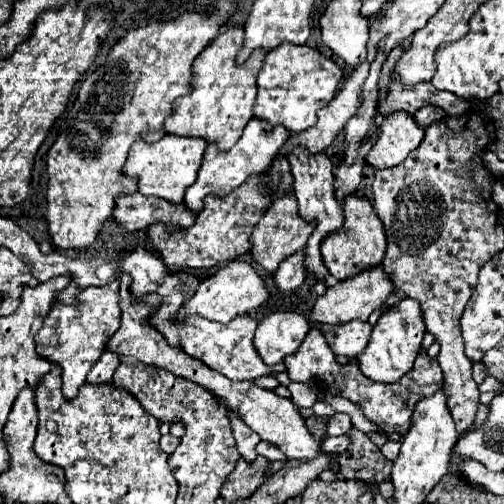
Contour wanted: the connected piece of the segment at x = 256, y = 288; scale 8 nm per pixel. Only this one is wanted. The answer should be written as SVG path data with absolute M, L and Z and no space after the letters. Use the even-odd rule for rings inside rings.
M231 260L225 266L221 266L213 276L205 278L199 284L197 292L193 294L193 298L189 302L185 302L179 316L185 318L189 314L199 314L203 318L227 324L235 316L247 314L249 310L259 308L261 304L267 302L267 298L269 298L269 290L267 290L265 280L257 272L257 268L251 262L245 262L245 260Z

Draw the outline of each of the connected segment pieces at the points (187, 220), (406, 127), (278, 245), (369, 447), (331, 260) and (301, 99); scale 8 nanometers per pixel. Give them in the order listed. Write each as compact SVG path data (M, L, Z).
M141 192L119 194L115 200L113 216L127 232L145 230L155 222L167 224L169 230L179 230L195 224L197 220L197 214L193 214L185 202L171 204L163 198L145 196Z
M395 112L385 116L379 124L379 138L367 154L367 162L375 168L389 168L401 164L411 150L415 150L425 136L413 114Z
M287 192L281 198L275 198L273 204L269 206L269 210L265 212L263 220L259 220L259 224L255 226L253 234L251 234L251 254L253 258L267 270L267 272L275 272L279 262L285 260L287 256L295 254L297 250L301 250L307 242L307 238L311 236L311 232L315 230L317 222L315 220L303 220L303 216L299 216L297 210L297 196L295 192Z
M351 428L347 432L349 450L339 456L339 474L347 480L363 480L371 484L381 484L385 480L391 480L391 468L393 462L385 458L381 452L377 452L377 446L371 442L371 438Z
M349 194L343 200L343 214L345 214L345 224L343 228L331 232L329 236L323 238L321 242L321 256L323 262L329 270L331 276L335 276L337 280L345 280L355 276L361 270L367 270L371 266L381 264L383 256L385 256L385 232L383 232L383 224L379 220L379 216L375 214L371 202L367 196L357 196L357 194Z
M283 42L263 60L253 114L257 118L269 120L271 124L283 124L291 132L303 132L317 122L317 112L333 100L341 78L343 70L339 64L327 60L319 50Z

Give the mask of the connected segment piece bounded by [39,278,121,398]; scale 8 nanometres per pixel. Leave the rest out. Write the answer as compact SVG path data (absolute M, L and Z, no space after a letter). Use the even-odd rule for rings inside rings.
M115 278L105 286L89 286L77 300L79 304L75 306L55 302L51 314L47 314L47 322L43 322L43 330L39 330L39 350L63 368L63 394L67 398L79 394L79 386L85 382L87 372L99 360L99 354L103 354L107 342L119 328L119 280Z

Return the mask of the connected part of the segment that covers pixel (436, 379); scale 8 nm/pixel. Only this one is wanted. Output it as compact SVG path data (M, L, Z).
M311 328L303 346L287 356L287 372L289 372L289 378L295 380L295 382L309 382L309 380L315 380L319 382L319 386L331 394L337 394L337 396L345 396L347 400L355 402L361 406L363 414L375 422L385 434L405 434L411 426L411 412L413 412L413 406L425 398L425 396L431 396L435 394L435 390L441 390L443 388L443 374L439 370L439 364L435 360L431 360L425 350L421 350L419 358L415 360L415 380L413 380L413 372L407 372L399 382L393 382L393 384L379 384L371 378L367 378L359 364L355 360L347 362L345 366L343 364L337 364L333 360L333 352L329 348L329 344L325 342L325 336Z

